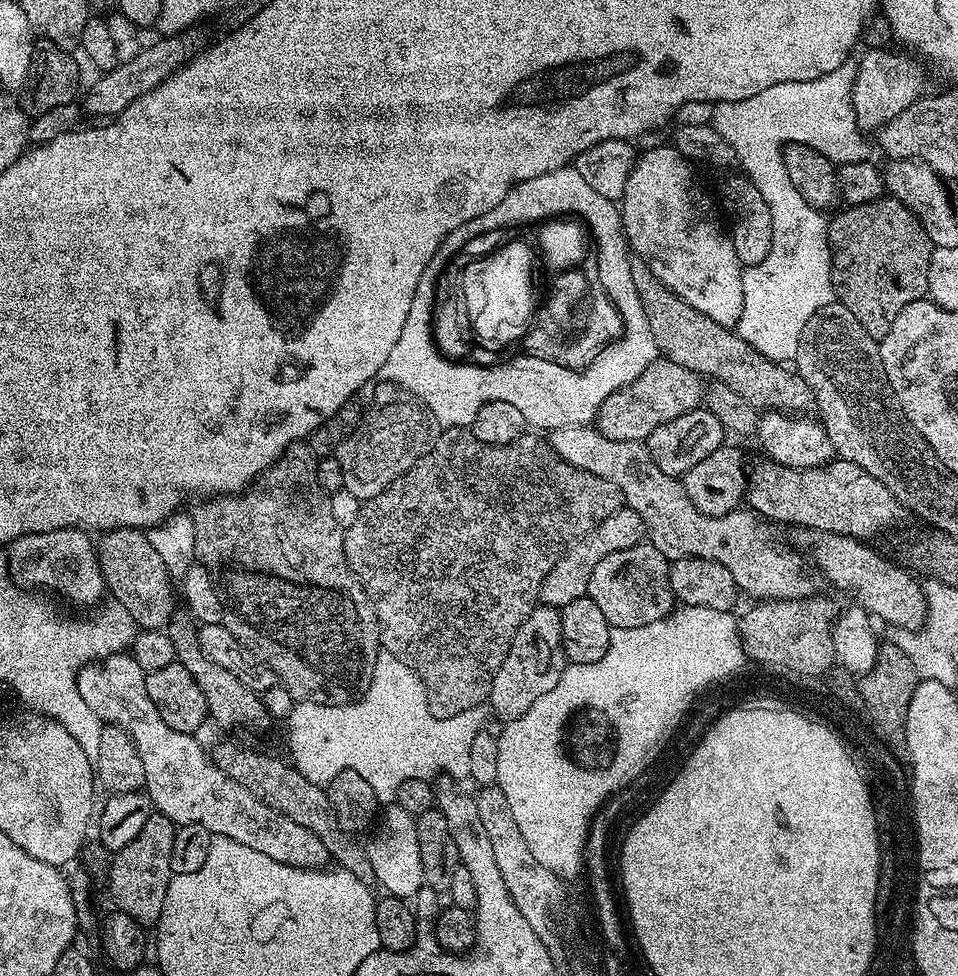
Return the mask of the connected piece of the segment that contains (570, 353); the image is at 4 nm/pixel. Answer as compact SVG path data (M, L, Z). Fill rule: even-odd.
M594 258L586 260L584 272L590 272L590 286L596 288L594 298L558 298L558 300L596 300L596 302L554 302L554 304L550 304L548 312L542 316L542 332L534 332L530 336L530 360L558 366L558 368L572 372L572 374L578 374L578 376L590 374L590 368L600 358L600 350L606 352L608 348L620 344L628 332L628 326L624 326L624 314L620 314L622 308L618 306L616 298L612 296L612 290L608 290L606 284L602 282L602 276L596 274L598 268L594 264ZM558 318L592 318L592 322L586 328L586 332L582 334L582 338L574 340L574 346L570 348L568 342L562 342L562 340L570 340L570 338L566 338L564 332L560 334L560 324L556 326ZM546 320L554 320L550 334L546 332Z

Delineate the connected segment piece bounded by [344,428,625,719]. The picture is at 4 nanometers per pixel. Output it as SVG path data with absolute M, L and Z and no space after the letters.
M444 428L433 439L432 448L410 466L382 494L374 494L374 498L363 501L358 518L344 529L344 553L348 565L356 575L360 585L368 594L368 601L376 615L376 625L380 627L380 647L385 652L394 654L424 684L424 693L428 696L428 708L436 716L448 719L452 715L462 714L464 710L485 703L491 697L494 674L498 674L498 666L506 658L510 650L510 642L514 642L514 634L518 634L518 626L526 622L526 618L538 606L540 587L550 574L554 562L562 558L562 554L571 545L585 536L598 522L610 518L619 508L625 507L624 495L614 482L602 478L598 474L590 474L590 470L582 470L578 466L570 466L552 449L547 439L540 440L536 434L519 436L514 442L502 446L490 446L486 442L478 442L468 428Z

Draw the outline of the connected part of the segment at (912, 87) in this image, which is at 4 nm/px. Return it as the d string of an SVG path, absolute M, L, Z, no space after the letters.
M868 48L865 56L856 64L852 105L858 126L865 134L875 133L898 118L898 114L921 99L925 91L924 76L916 69L915 62L892 51L888 48Z

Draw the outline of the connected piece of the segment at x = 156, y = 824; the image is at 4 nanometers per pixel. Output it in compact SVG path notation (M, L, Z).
M153 810L150 818L146 818L142 830L138 830L137 836L111 857L112 865L111 860L107 865L108 892L116 903L113 904L115 911L130 914L130 918L134 918L134 922L138 922L145 930L160 921L162 906L166 902L166 890L174 875L172 851L177 831L177 825L170 818Z

